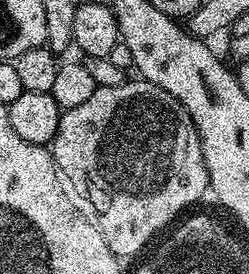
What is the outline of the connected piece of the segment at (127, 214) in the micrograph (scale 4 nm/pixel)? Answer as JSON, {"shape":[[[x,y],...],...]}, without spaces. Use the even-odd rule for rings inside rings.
{"shape":[[[125,79],[113,88],[97,87],[82,106],[67,109],[50,145],[70,202],[94,221],[102,238],[106,238],[106,246],[121,258],[142,251],[149,243],[148,248],[153,243],[152,236],[158,235],[179,212],[187,213],[187,208],[209,191],[202,142],[190,114],[166,90],[146,79],[135,79]]]}

